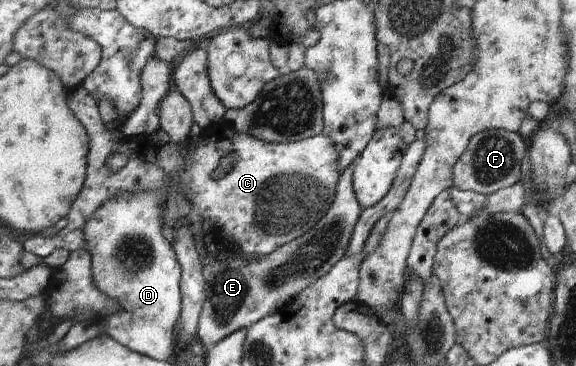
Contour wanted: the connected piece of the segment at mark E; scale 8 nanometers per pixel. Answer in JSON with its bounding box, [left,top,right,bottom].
[197,162,363,345]

